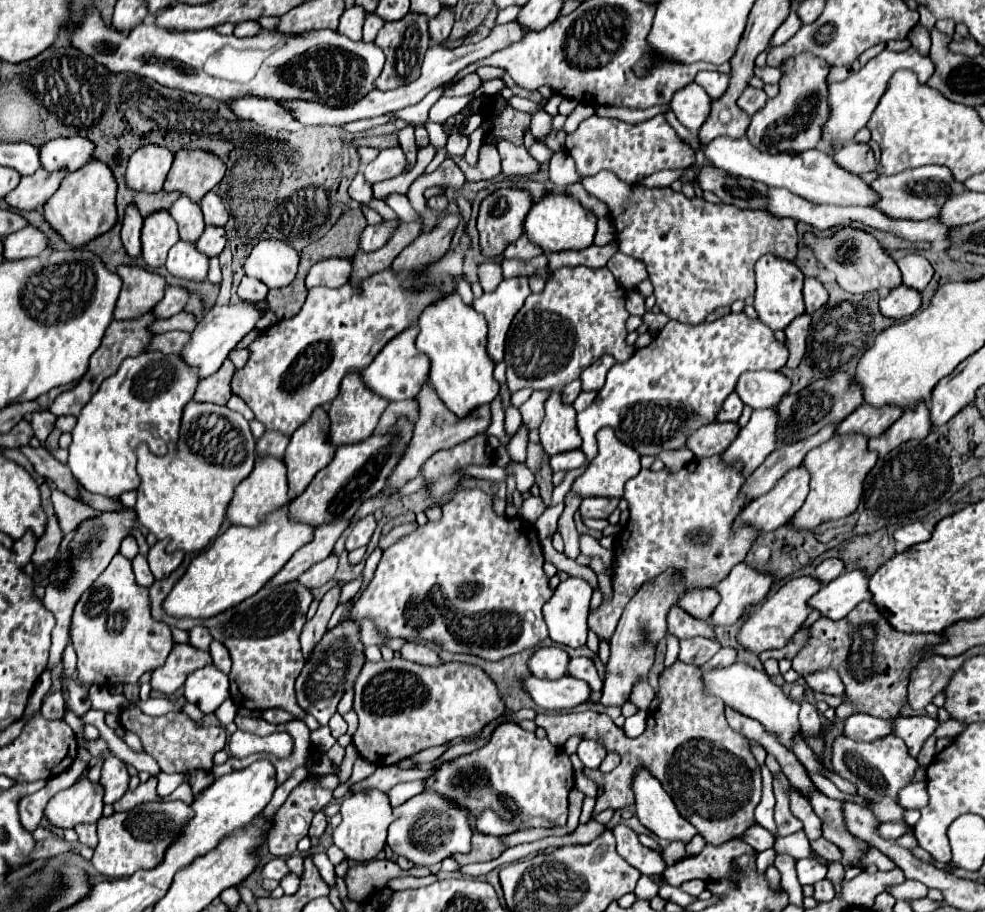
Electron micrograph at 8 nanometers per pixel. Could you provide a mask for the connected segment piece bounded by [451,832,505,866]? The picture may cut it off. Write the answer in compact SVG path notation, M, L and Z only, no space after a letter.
M475 832L473 838L471 838L471 852L467 852L467 854L453 854L451 858L457 864L463 866L463 864L471 864L471 862L487 862L487 860L493 860L503 850L505 850L505 846L499 842L497 836Z

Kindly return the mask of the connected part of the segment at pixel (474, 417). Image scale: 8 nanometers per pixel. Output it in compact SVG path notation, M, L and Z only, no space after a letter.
M429 382L423 384L421 392L417 394L417 400L419 400L419 406L421 406L421 416L419 416L419 420L417 420L415 426L413 426L413 436L411 436L411 440L409 440L409 444L407 444L403 456L399 458L397 466L393 468L391 476L389 476L387 482L385 482L385 488L389 488L389 490L397 490L397 488L401 488L403 484L407 484L409 480L413 480L413 478L417 476L419 468L425 464L425 460L427 460L429 456L433 456L437 450L441 450L441 448L451 448L451 446L455 446L455 444L461 444L461 442L465 442L465 440L473 438L473 434L485 432L485 430L489 428L489 420L491 420L489 406L479 406L479 408L475 408L473 412L469 412L469 416L459 418L459 416L455 416L455 414L451 414L451 412L447 410L447 406L441 402L441 398L439 398L437 392L429 386Z

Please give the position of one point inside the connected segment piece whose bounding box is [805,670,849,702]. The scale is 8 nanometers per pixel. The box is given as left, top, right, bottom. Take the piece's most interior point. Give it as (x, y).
(828, 681)

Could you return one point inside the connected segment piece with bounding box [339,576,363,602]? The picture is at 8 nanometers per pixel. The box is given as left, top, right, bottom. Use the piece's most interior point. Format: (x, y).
(349, 590)

